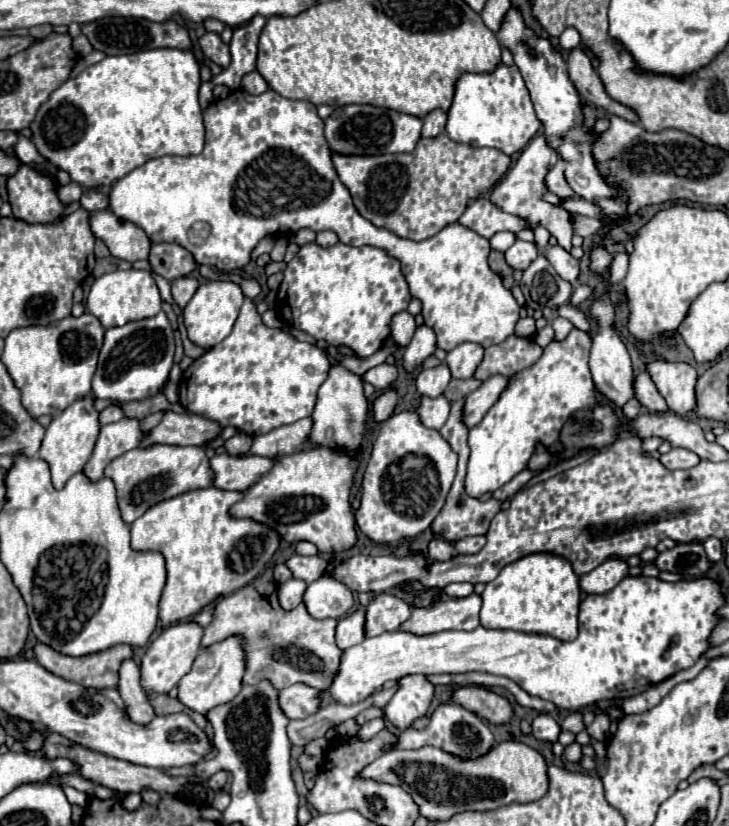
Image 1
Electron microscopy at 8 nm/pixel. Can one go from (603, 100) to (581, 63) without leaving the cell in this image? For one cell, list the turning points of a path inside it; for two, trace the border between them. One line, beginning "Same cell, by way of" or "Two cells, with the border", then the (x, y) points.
Same cell, by way of (595, 87)

